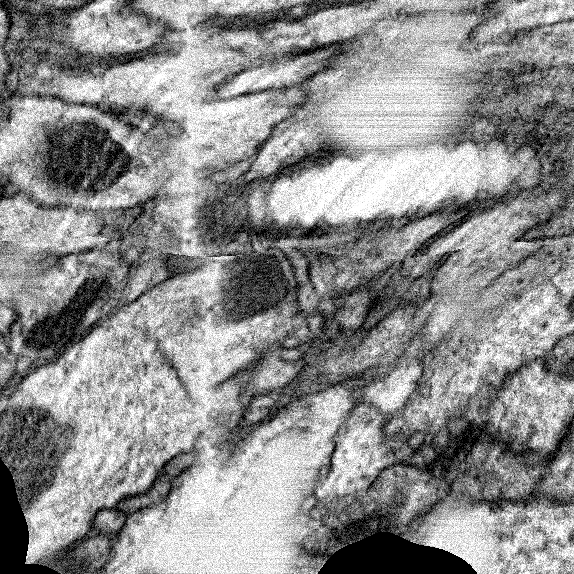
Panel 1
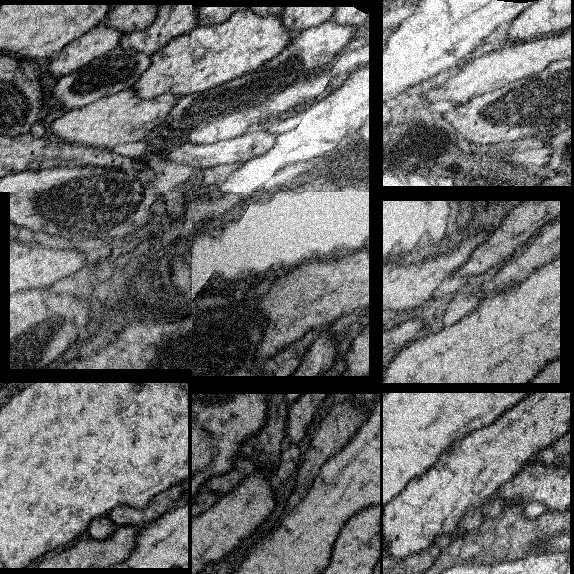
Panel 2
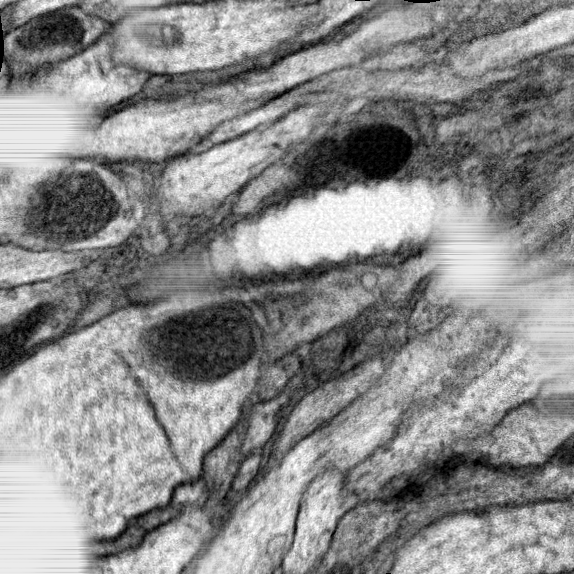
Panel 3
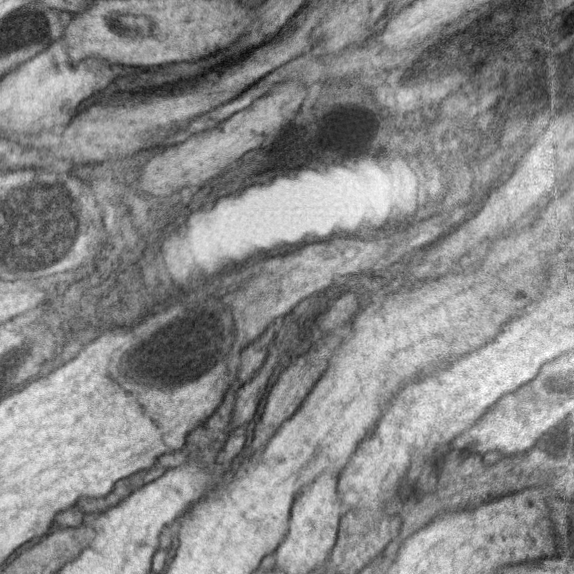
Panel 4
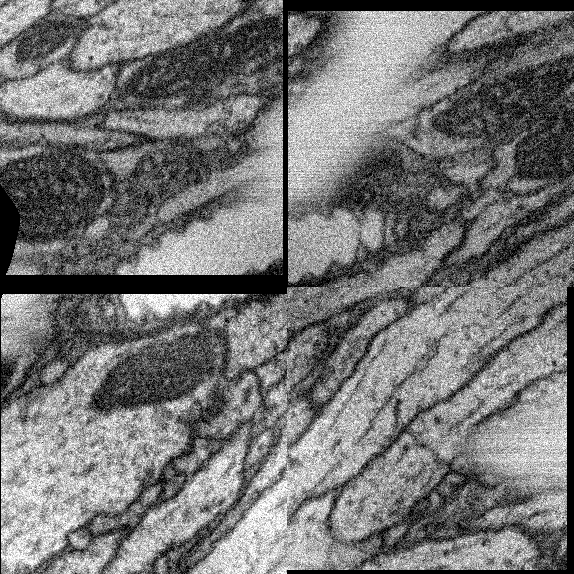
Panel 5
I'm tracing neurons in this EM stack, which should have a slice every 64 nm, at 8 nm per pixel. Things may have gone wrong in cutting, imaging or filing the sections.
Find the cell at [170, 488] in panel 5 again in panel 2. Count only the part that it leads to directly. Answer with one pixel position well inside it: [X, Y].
[201, 503]

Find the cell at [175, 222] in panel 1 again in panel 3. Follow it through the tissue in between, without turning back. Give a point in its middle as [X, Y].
[156, 240]

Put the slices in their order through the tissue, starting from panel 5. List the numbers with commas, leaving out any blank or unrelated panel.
5, 2, 4, 3, 1

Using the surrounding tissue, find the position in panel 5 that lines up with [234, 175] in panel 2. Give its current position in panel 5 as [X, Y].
[217, 147]

